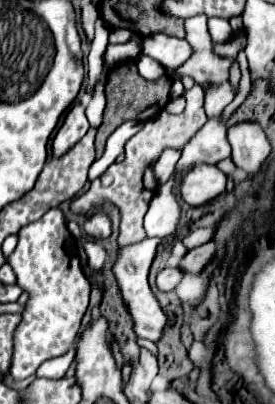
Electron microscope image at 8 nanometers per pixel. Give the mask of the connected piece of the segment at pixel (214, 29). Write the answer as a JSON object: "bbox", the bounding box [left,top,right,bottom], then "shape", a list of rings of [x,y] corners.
{"bbox":[209,17,231,43],"shape":[[[209,17],[209,35],[215,43],[223,43],[223,39],[229,39],[231,37],[231,25],[227,19],[223,17]]]}

